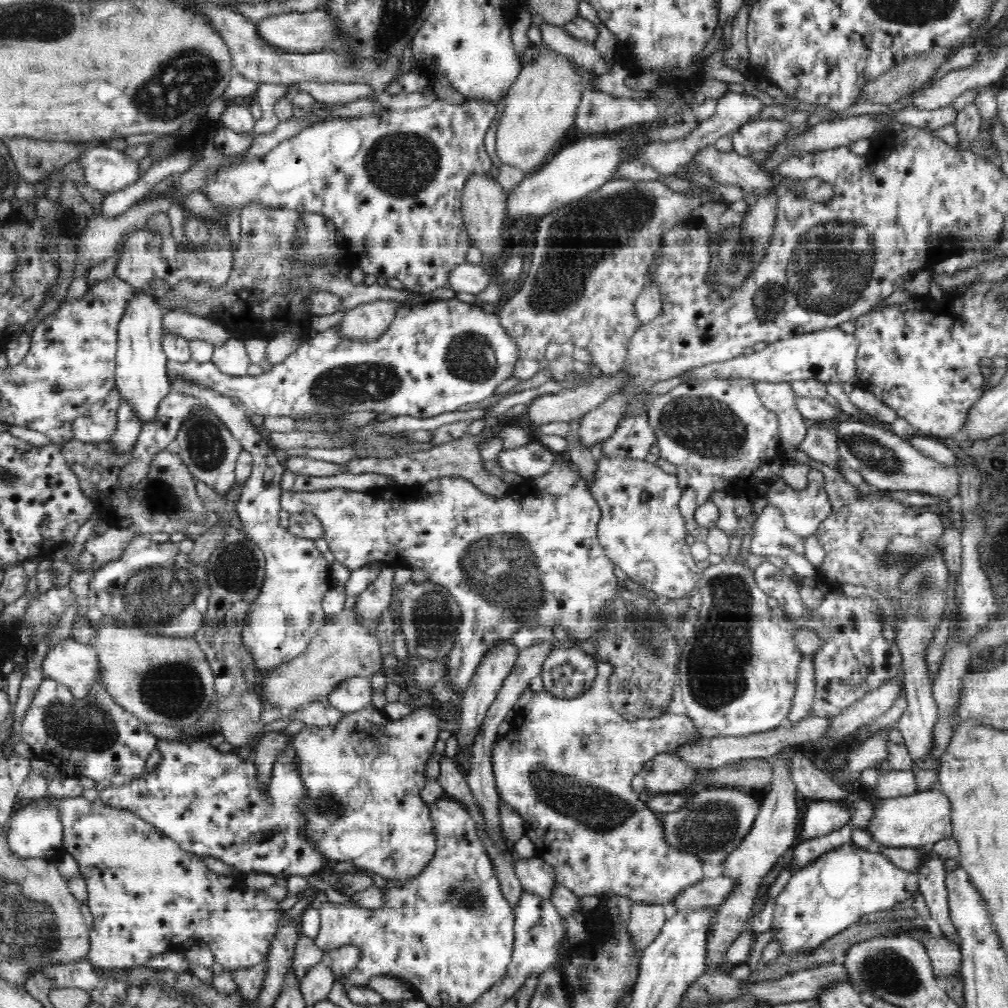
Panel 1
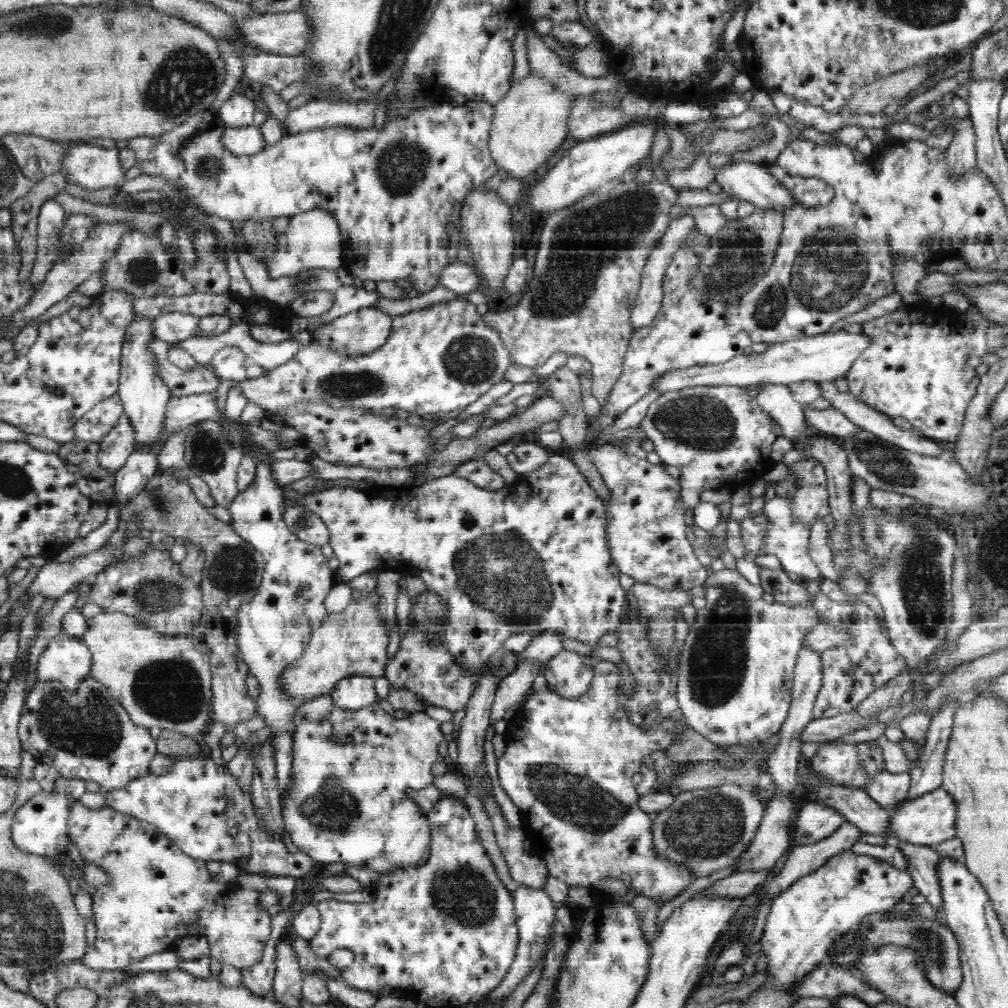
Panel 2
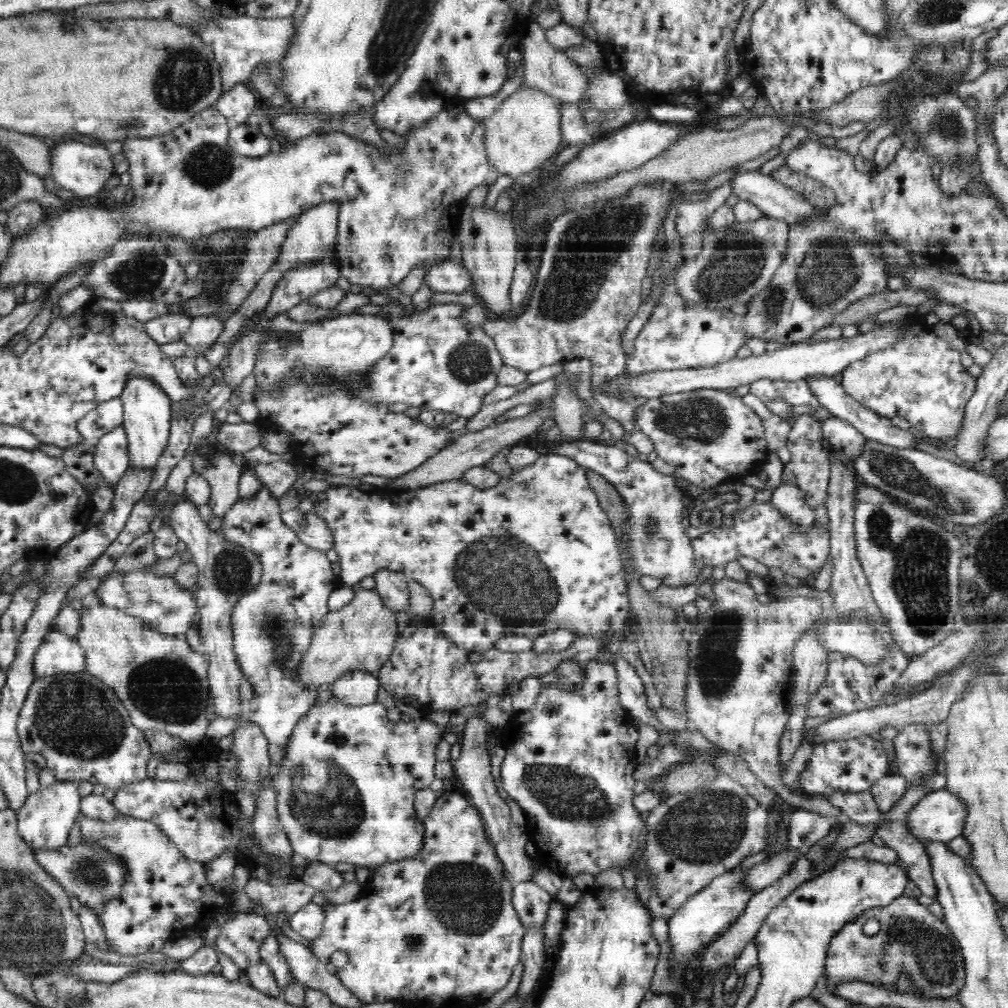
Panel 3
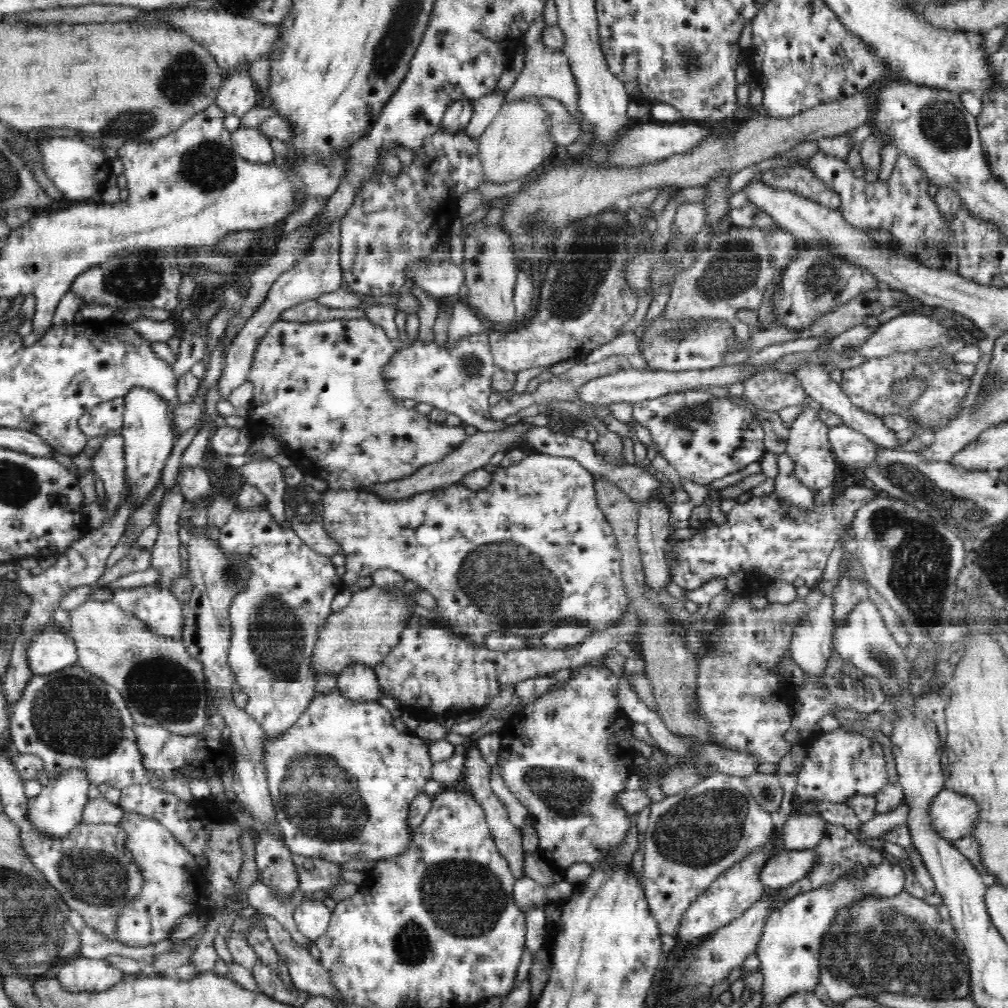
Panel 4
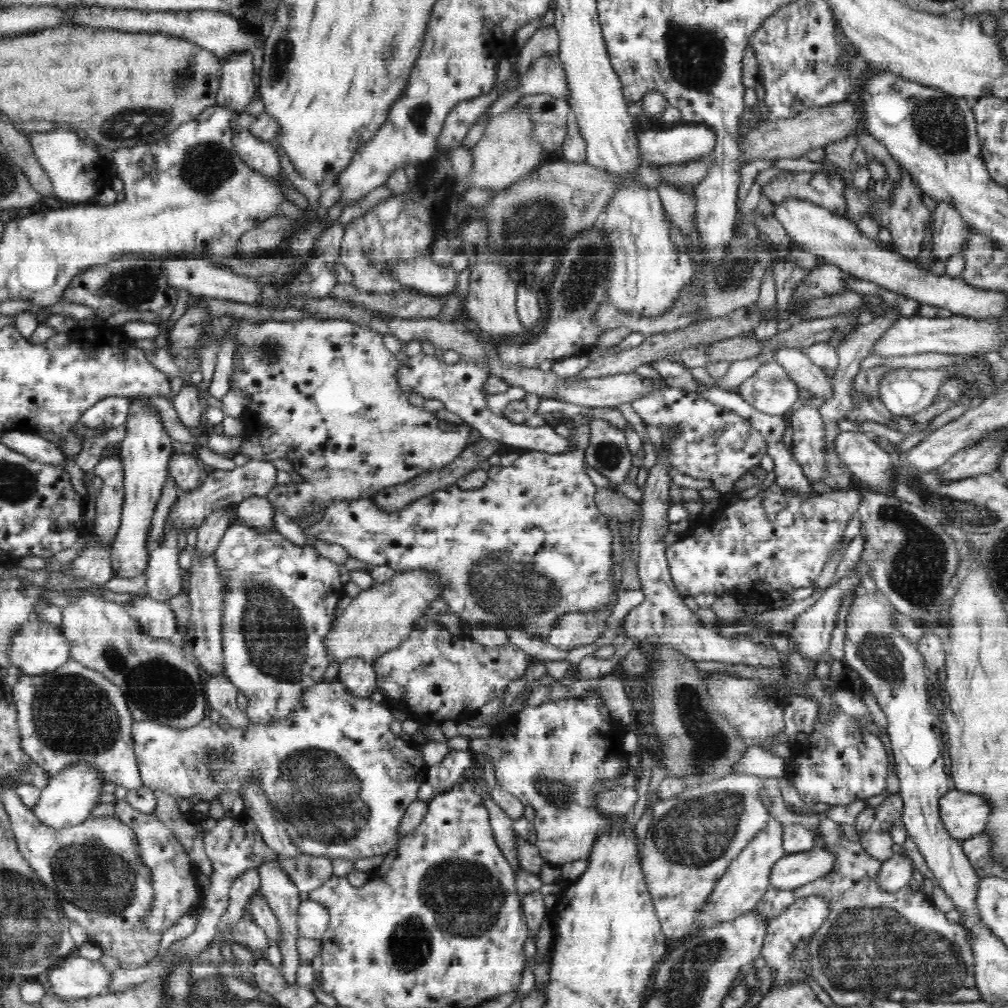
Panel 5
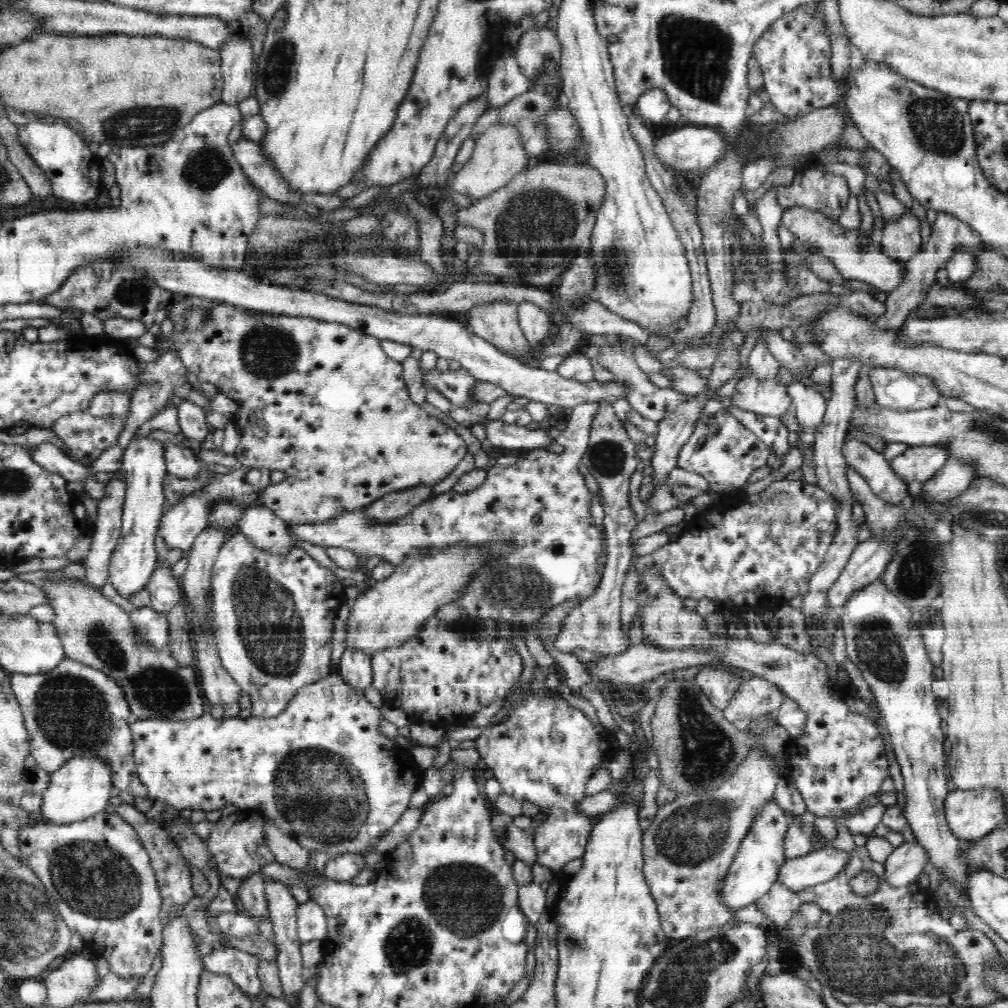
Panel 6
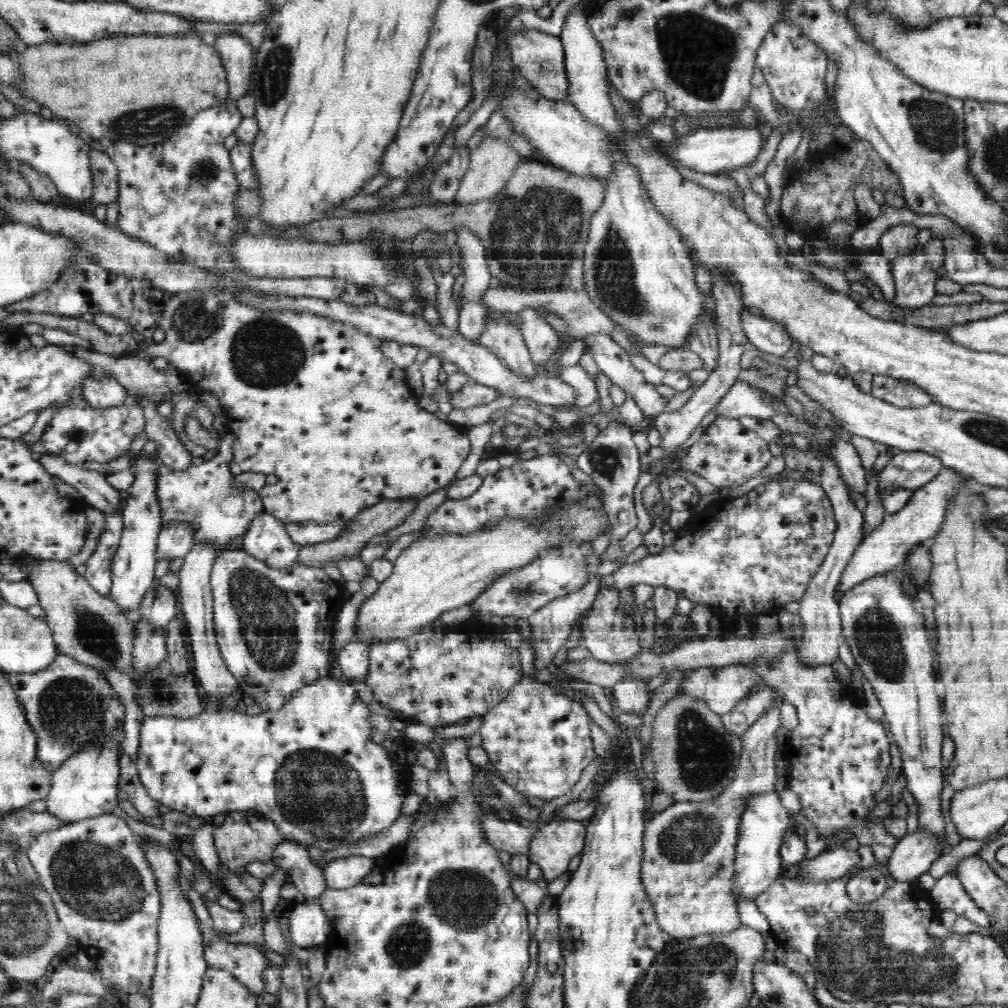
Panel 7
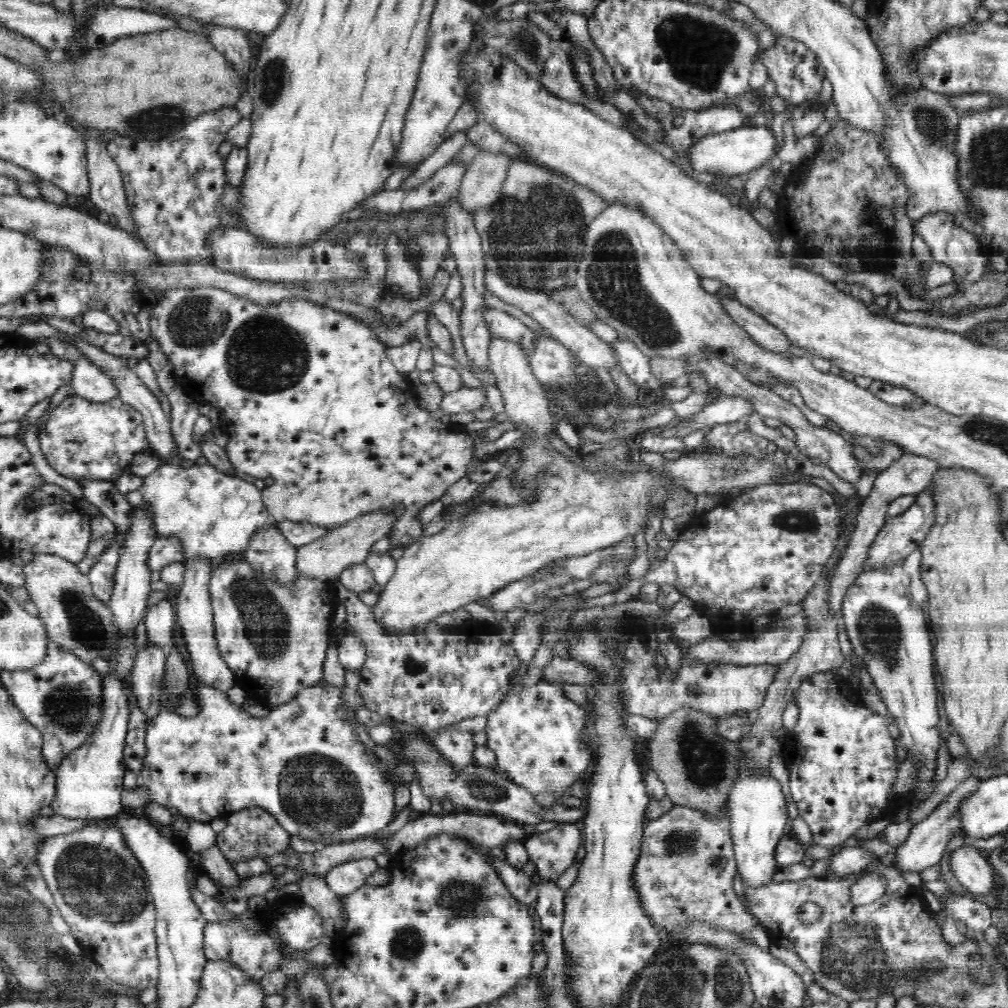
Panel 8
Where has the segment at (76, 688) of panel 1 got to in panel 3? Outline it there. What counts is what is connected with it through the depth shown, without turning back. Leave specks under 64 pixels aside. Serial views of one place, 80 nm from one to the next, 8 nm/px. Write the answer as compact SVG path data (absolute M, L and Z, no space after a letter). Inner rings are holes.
M50 630L36 650L34 658L35 679L51 675L75 674L86 671L86 653L75 637L60 630Z

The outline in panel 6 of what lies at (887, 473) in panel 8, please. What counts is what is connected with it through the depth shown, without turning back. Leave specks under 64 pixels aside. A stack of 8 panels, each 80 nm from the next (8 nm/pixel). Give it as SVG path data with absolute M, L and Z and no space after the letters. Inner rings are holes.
M913 446L902 454L894 457L890 465L894 473L908 484L912 481L926 481L932 479L938 470L947 461L947 454L943 448L925 448L925 446Z

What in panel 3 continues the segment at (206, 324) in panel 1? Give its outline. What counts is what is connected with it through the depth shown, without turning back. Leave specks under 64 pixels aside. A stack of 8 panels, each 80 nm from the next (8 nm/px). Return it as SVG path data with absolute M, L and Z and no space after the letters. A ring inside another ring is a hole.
M167 313L148 321L145 324L146 333L160 345L180 341L188 332L193 319L182 313Z

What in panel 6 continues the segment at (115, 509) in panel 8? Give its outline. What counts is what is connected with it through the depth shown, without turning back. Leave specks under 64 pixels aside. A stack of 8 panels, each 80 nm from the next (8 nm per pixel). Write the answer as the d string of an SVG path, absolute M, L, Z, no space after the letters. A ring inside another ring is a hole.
M41 443L34 448L27 448L29 453L40 466L46 470L58 474L67 482L81 481L85 484L83 491L89 494L97 502L105 495L105 485L97 481L95 472L72 457L67 456L62 450L52 444Z

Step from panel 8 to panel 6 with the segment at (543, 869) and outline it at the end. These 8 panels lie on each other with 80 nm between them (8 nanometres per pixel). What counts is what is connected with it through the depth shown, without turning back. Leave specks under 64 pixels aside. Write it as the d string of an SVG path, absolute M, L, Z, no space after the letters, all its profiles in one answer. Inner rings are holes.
M528 694L520 703L520 696L514 696L512 703L507 703L507 709L510 710L508 718L488 728L484 726L481 736L474 740L474 746L488 768L494 772L494 777L498 779L504 793L534 802L536 808L549 812L549 817L536 826L533 841L537 862L557 873L570 860L582 858L586 852L593 820L591 817L582 817L576 806L586 796L586 783L593 777L592 774L598 770L604 758L600 746L601 736L582 710L573 708L558 698L542 698L538 694Z

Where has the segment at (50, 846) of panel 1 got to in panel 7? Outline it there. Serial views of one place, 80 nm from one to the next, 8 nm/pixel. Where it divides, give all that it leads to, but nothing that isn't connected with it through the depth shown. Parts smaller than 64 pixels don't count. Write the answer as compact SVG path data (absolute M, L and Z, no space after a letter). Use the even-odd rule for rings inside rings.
M115 736L108 738L106 743L96 750L83 751L66 758L60 768L52 773L53 785L50 787L49 796L46 797L48 808L45 812L64 823L96 818L102 814L112 814L119 804L116 797L120 789L119 748Z

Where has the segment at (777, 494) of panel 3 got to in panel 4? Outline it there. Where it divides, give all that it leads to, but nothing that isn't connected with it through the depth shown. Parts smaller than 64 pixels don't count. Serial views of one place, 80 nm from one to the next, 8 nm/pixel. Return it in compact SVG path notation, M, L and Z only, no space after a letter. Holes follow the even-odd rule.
M785 453L777 455L778 477L775 479L775 493L784 504L792 508L812 510L814 493L798 481L793 473L793 460Z

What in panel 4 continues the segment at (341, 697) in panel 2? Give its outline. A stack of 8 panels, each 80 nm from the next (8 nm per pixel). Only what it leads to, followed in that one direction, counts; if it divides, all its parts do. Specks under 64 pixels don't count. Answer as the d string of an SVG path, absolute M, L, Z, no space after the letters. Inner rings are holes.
M362 663L348 666L337 678L336 688L350 700L371 702L381 696L375 670Z

